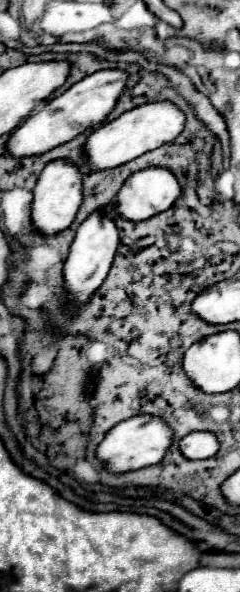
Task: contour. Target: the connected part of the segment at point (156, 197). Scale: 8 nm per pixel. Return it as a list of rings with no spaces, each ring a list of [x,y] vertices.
[[[145,168],[131,174],[113,198],[117,216],[143,222],[167,210],[181,194],[175,174],[163,168]]]

